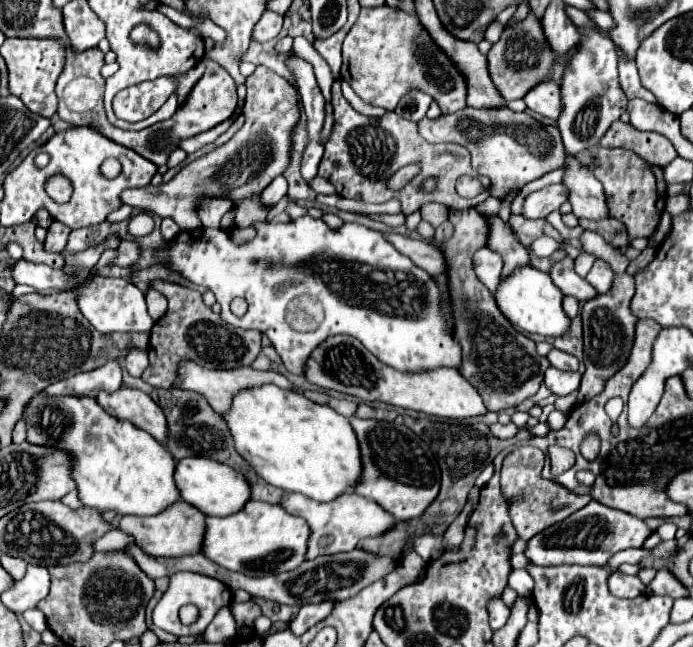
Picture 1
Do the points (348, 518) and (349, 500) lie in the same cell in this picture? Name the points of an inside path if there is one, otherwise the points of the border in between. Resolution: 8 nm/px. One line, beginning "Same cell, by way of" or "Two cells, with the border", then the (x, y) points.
Same cell, by way of (347, 509)

